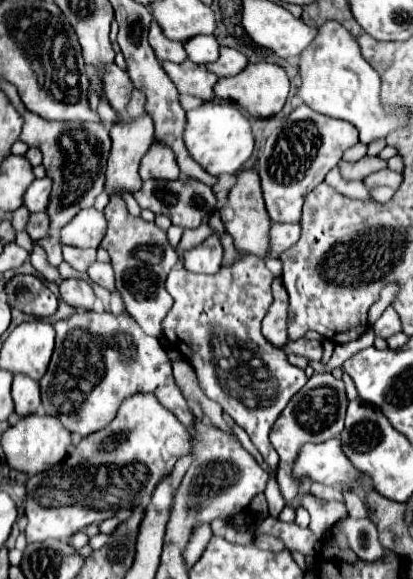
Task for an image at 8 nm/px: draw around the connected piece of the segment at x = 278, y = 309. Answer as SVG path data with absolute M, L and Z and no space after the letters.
M276 277L272 283L272 293L274 293L274 303L268 311L268 315L262 321L262 335L274 345L274 347L284 347L286 345L286 319L288 319L288 293L284 291L282 279Z

